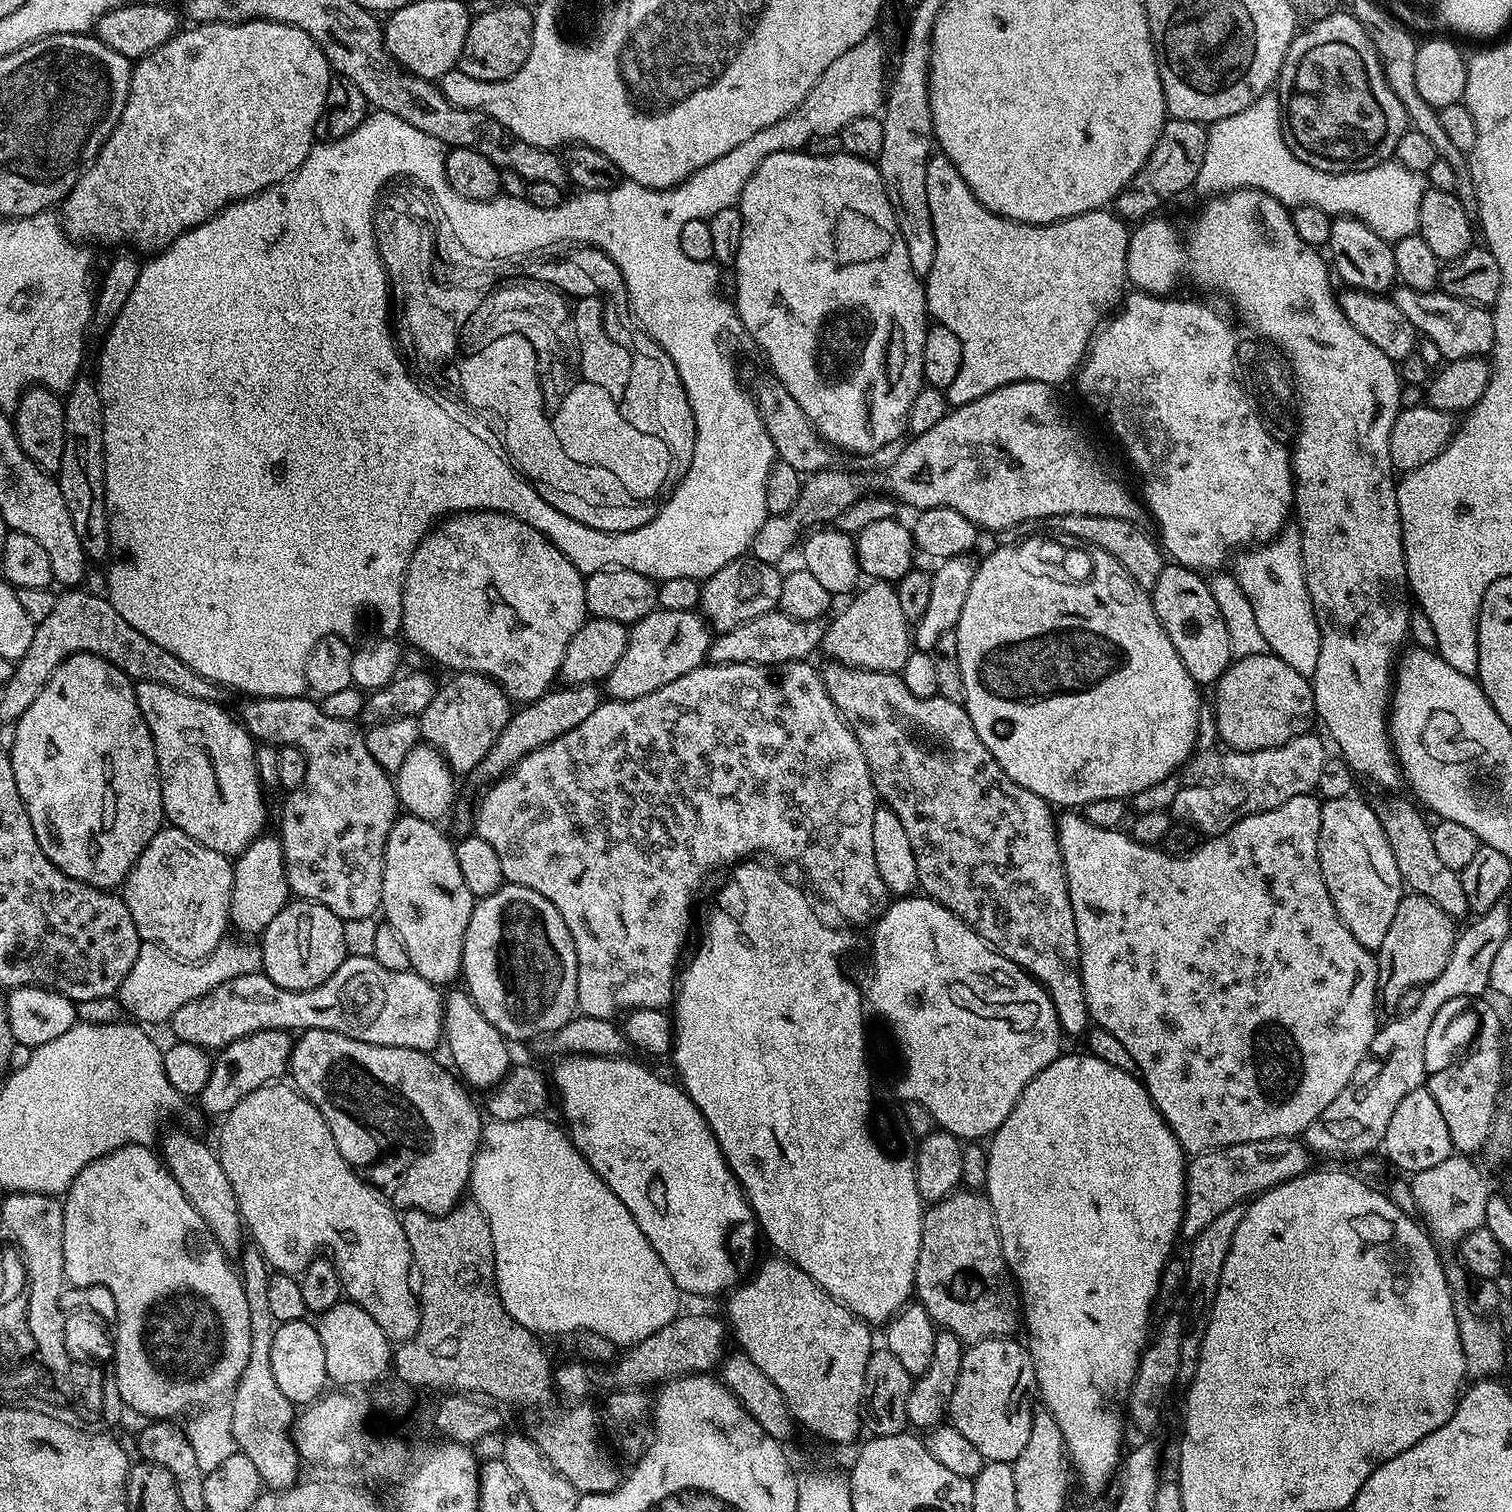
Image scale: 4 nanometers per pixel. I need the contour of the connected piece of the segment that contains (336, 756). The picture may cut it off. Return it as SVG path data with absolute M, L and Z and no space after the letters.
M307 695L302 696L262 696L259 698L245 699L245 704L238 711L239 719L242 721L244 729L249 732L253 741L265 744L275 744L286 748L301 748L304 757L308 760L308 773L298 790L300 800L292 804L292 828L279 829L278 835L280 843L284 845L284 876L288 880L288 891L293 897L302 900L312 900L316 904L326 906L341 920L353 920L354 918L366 918L376 916L381 911L382 905L382 878L384 877L384 855L386 854L386 842L390 838L390 830L394 822L401 815L402 807L396 794L396 786L393 777L383 768L370 754L370 746L366 746L364 737L365 729L359 728L361 725L354 720L343 720L342 718L329 718L319 703L314 699L308 700Z

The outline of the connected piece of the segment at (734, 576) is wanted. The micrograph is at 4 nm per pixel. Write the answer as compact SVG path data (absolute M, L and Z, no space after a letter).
M750 554L741 556L701 583L699 611L717 633L734 630L734 626L742 626L742 622L750 622L758 614L777 611L784 581L780 570L777 565L762 562Z

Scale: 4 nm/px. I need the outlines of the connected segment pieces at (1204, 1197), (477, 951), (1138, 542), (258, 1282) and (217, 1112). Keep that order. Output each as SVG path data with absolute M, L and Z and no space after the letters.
M1287 1136L1195 1153L1187 1161L1184 1174L1184 1217L1180 1223L1180 1236L1194 1237L1206 1230L1218 1214L1230 1210L1230 1206L1244 1204L1276 1184L1304 1175L1310 1168L1308 1159L1307 1144Z
M504 883L494 894L477 899L472 905L462 946L462 981L469 996L486 1014L486 1022L501 1032L505 1040L536 1040L558 1031L578 1012L578 958L574 942L562 914L542 894L526 886Z
M1062 514L1061 516L1047 516L1043 520L1027 520L1021 524L1016 524L1013 528L1006 528L995 533L995 543L1001 548L1010 546L1022 540L1036 538L1041 535L1044 527L1048 527L1053 537L1065 538L1073 536L1073 541L1079 542L1084 546L1091 546L1110 554L1126 574L1139 588L1151 590L1158 582L1158 574L1162 574L1166 563L1165 553L1161 545L1155 539L1152 540L1140 529L1139 523L1122 518L1102 518L1101 516L1091 516L1090 514Z
M248 1247L239 1253L238 1268L252 1311L252 1357L236 1391L230 1397L233 1402L230 1407L232 1429L237 1449L244 1452L250 1462L254 1462L263 1487L268 1490L291 1488L302 1476L302 1461L296 1452L296 1442L291 1433L298 1419L298 1408L290 1402L290 1398L286 1398L286 1394L282 1394L282 1390L278 1390L278 1381L274 1379L274 1370L270 1366L270 1346L274 1346L277 1325L274 1314L270 1314L270 1305L266 1302L266 1293L270 1287L270 1265L259 1248Z
M262 1030L230 1042L213 1059L209 1081L201 1090L198 1103L212 1116L227 1116L238 1102L242 1102L242 1098L246 1098L246 1094L258 1090L263 1084L279 1081L283 1077L280 1075L289 1071L293 1043L289 1033L278 1030Z

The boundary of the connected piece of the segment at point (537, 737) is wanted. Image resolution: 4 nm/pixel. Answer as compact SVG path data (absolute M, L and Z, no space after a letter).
M574 684L571 686L556 686L544 693L531 704L517 707L508 720L506 730L498 734L498 742L490 746L486 758L476 768L475 779L495 782L501 776L512 771L513 766L520 761L523 756L546 746L554 738L574 730L574 726L582 726L594 710L602 703L602 692L600 696L599 687L596 684Z

